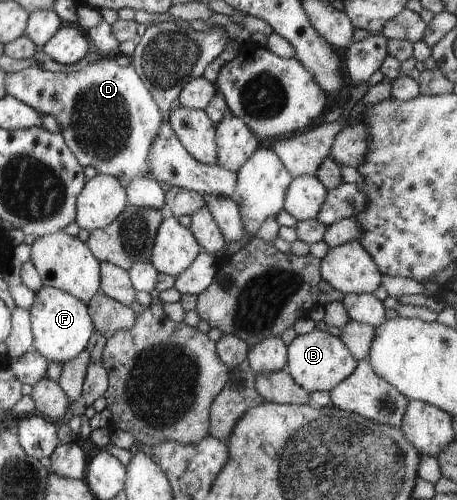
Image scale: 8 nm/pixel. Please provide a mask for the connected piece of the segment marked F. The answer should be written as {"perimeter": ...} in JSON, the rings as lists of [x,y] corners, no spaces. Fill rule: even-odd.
{"perimeter":[[[43,286],[35,292],[35,299],[29,311],[34,341],[33,349],[50,362],[63,364],[65,361],[75,359],[83,349],[86,349],[95,330],[87,304],[70,293],[51,286]]]}

